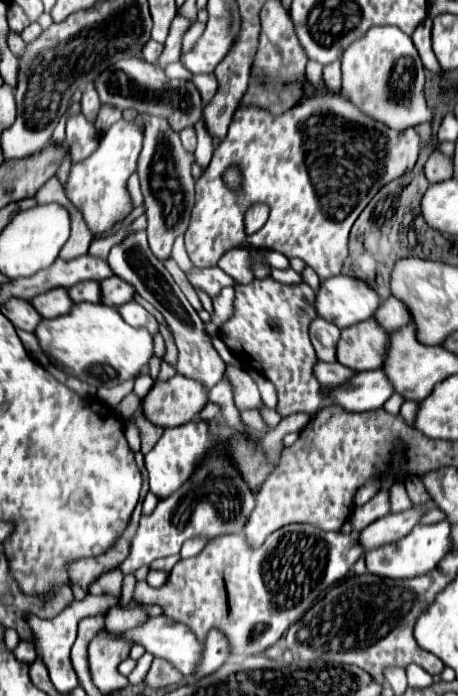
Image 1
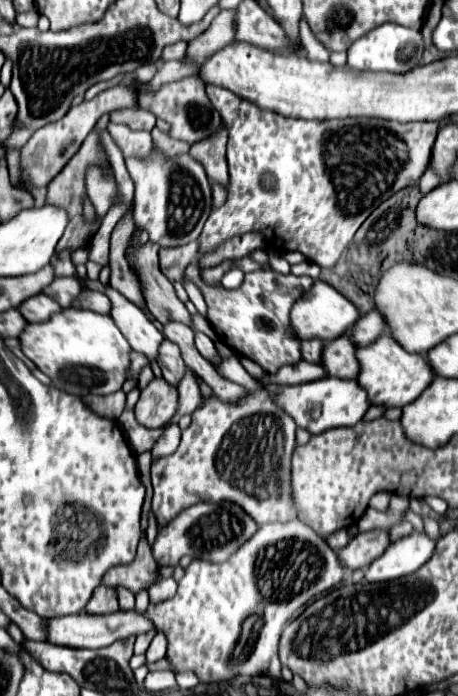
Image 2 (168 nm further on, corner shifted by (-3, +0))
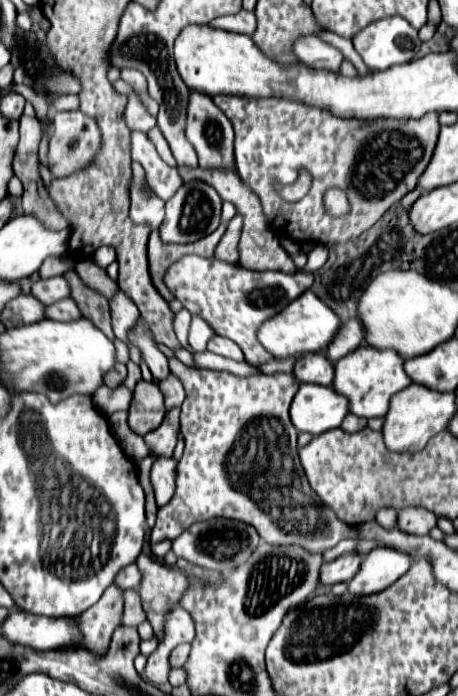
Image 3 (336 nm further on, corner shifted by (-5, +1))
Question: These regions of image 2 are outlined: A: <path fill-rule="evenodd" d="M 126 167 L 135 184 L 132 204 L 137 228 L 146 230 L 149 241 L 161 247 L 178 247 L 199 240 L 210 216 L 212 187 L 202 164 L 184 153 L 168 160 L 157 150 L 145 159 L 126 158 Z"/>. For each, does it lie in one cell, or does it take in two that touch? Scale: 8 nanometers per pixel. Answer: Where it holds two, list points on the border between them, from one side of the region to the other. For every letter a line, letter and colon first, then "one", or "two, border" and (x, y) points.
A: one

